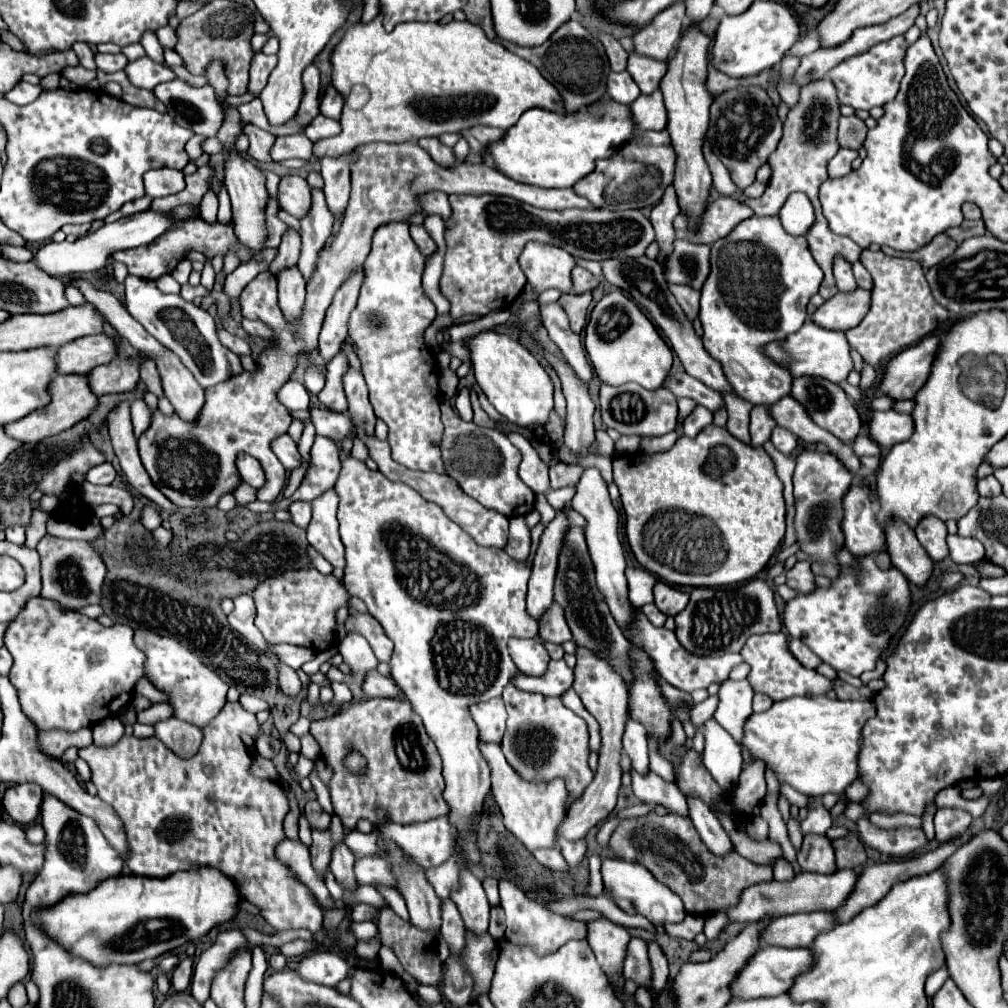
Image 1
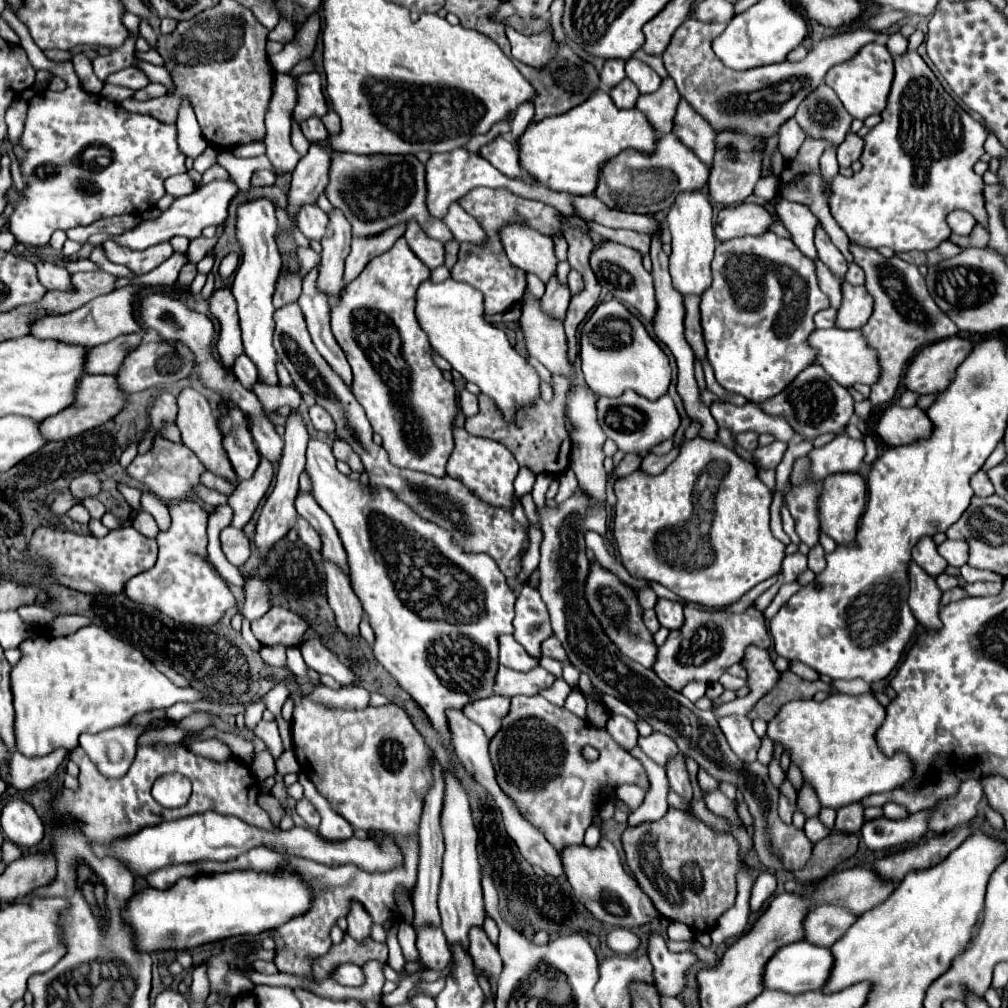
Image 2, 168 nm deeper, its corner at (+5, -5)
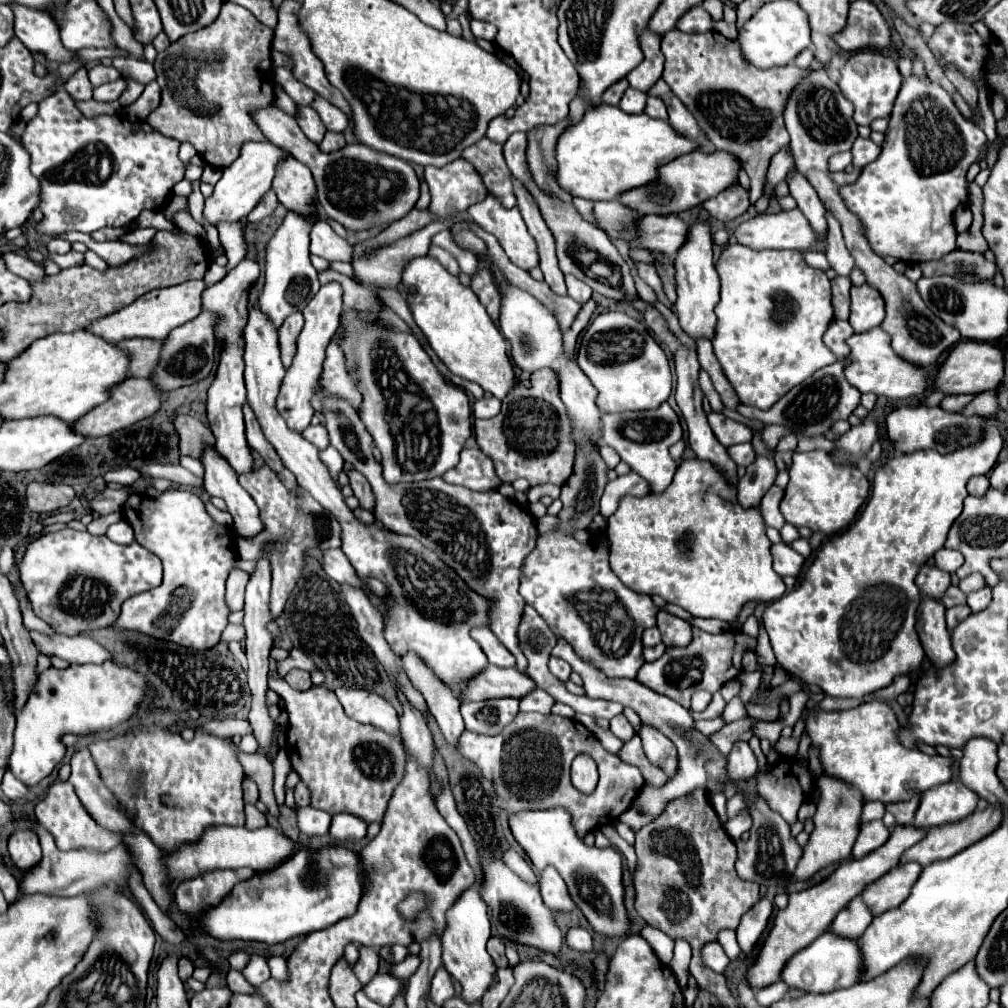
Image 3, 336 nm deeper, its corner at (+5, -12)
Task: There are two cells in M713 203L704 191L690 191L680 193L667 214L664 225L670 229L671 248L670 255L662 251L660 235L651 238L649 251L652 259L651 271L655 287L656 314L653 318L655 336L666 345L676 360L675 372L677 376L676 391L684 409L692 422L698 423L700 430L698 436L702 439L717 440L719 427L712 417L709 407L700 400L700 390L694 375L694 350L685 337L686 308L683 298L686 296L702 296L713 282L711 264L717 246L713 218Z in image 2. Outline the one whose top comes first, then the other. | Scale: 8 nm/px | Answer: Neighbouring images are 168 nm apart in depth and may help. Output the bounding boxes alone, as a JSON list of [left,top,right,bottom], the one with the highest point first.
[[664,191,717,298],[649,234,719,440]]

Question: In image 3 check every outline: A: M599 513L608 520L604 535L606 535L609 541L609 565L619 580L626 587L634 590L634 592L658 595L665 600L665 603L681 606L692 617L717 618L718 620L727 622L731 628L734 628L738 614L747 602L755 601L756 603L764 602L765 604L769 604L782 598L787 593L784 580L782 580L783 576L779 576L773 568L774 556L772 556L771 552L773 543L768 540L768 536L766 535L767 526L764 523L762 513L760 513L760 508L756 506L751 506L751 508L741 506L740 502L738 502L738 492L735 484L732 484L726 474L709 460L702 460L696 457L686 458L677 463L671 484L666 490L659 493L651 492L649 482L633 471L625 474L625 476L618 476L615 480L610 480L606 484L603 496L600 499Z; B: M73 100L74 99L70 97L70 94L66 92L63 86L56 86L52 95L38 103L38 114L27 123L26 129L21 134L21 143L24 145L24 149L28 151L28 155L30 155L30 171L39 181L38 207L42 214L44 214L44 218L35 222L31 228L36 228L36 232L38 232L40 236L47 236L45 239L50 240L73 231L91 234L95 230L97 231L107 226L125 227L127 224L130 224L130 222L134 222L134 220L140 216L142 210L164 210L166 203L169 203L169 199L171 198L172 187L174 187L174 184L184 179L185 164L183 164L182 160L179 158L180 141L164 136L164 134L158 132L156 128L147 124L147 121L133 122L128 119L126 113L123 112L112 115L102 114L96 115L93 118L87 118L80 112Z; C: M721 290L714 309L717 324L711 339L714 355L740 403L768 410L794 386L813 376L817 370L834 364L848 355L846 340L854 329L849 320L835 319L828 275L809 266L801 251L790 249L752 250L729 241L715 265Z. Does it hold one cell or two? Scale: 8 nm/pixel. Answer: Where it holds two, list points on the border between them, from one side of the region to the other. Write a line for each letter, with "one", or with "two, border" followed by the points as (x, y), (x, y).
A: two, border (651, 493), (640, 496), (624, 495), (618, 501), (616, 509), (607, 519)
B: one
C: two, border (834, 318), (827, 325), (822, 335), (822, 340), (840, 359)

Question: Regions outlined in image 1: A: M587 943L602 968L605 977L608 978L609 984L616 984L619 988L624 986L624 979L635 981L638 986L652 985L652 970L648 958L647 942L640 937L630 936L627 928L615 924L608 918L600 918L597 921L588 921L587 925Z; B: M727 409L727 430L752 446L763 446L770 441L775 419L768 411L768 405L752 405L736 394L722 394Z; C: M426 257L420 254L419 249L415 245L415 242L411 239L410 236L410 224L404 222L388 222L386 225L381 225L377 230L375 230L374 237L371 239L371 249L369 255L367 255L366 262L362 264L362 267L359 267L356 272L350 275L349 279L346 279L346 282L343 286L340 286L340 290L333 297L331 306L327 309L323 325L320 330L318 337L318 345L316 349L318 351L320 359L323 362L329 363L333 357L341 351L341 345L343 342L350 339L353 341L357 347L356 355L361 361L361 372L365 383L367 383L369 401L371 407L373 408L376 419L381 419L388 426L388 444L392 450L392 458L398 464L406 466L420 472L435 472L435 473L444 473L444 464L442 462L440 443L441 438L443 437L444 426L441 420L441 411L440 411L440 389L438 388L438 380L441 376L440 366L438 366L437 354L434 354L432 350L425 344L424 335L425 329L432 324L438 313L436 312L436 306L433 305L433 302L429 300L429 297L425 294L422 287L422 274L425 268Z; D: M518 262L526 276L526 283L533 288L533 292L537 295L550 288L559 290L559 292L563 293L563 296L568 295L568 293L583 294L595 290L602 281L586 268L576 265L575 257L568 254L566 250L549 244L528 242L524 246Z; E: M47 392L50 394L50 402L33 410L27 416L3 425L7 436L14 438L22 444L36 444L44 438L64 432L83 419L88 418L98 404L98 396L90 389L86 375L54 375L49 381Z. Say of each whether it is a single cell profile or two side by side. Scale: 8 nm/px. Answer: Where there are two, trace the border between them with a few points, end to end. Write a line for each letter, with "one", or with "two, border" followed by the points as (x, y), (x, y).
A: two, border (631, 937), (626, 943), (626, 952), (622, 961), (622, 976), (624, 978)
B: two, border (753, 405), (749, 412), (750, 442)
C: two, border (362, 267), (363, 278), (357, 301), (355, 307), (350, 312), (347, 323), (348, 338)
D: two, border (575, 264), (571, 270), (572, 292)
E: one

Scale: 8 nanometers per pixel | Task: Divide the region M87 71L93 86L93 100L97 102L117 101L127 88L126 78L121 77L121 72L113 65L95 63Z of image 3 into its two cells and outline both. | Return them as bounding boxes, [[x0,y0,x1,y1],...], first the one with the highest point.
[[87,63,121,87],[93,77,127,103]]

